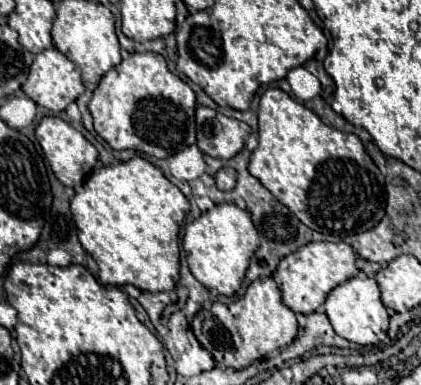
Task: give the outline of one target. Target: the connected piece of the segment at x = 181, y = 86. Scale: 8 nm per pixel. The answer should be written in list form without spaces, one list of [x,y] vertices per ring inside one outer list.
[[[131,53],[117,67],[103,75],[89,101],[95,131],[111,145],[111,149],[133,149],[157,159],[165,159],[195,143],[195,93],[191,87],[167,69],[167,63],[157,53]]]

